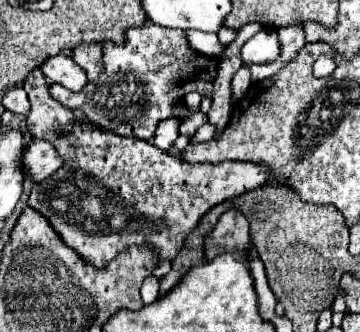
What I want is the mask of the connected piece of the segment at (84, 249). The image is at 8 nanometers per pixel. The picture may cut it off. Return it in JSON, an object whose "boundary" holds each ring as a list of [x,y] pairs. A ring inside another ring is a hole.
{"boundary":[[[34,68],[26,80],[22,82],[28,100],[30,100],[30,114],[28,114],[28,130],[34,138],[52,140],[58,146],[58,152],[64,156],[64,166],[44,182],[38,182],[28,198],[28,204],[38,210],[54,230],[62,236],[66,244],[86,258],[86,262],[102,268],[106,266],[118,252],[126,250],[134,244],[152,244],[158,248],[160,260],[172,260],[186,236],[198,226],[200,218],[212,210],[216,204],[238,198],[254,188],[264,184],[278,184],[278,174],[270,166],[262,166],[256,162],[220,162],[220,164],[190,164],[178,156],[162,152],[150,142],[140,138],[126,138],[114,132],[96,128],[94,124],[86,122],[74,110],[68,110],[60,102],[56,102],[48,92],[48,82],[40,68]]]}

